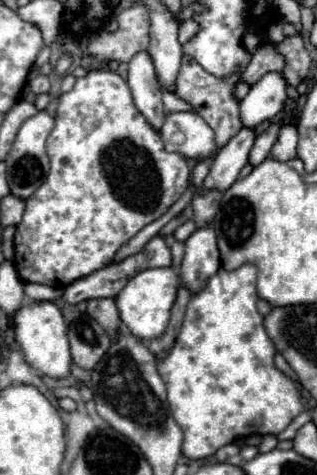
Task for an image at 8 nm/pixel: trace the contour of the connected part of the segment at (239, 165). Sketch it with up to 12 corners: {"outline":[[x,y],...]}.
{"outline":[[243,127],[219,153],[205,179],[229,189],[245,167],[255,129]]}

